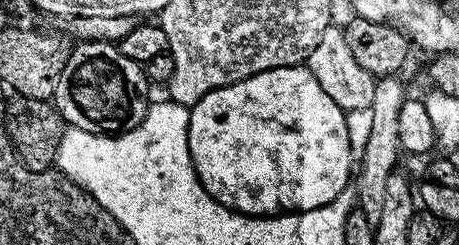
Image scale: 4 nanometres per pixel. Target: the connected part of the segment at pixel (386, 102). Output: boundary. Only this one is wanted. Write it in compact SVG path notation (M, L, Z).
M383 76L376 81L373 92L373 104L371 105L371 115L373 116L373 128L371 129L371 139L367 141L367 149L362 155L363 175L359 178L357 185L357 206L361 214L368 218L371 227L374 227L381 220L381 207L385 201L385 188L387 187L389 176L396 173L395 161L401 155L399 145L399 129L397 128L397 116L401 116L401 108L409 97L404 79L399 76Z

